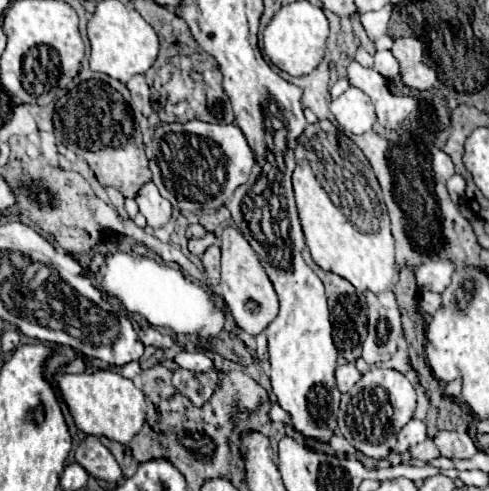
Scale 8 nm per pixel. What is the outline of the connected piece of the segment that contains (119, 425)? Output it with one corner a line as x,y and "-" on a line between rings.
99,370
93,374
65,374
57,376
59,390
71,410
77,428
91,436
105,436
109,440
129,444
145,424
145,396
143,392
125,376

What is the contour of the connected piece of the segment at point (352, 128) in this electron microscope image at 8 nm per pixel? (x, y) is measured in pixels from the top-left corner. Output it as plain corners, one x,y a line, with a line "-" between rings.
349,88
331,102
331,112
339,126
349,134
365,134
377,122
371,98
359,88

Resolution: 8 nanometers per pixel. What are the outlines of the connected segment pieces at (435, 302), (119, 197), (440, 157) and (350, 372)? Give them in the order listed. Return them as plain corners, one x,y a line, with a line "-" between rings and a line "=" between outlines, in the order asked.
423,292
421,294
421,306
423,306
423,310
427,314
433,316
439,310
439,306
441,306
441,294
437,294
437,292
=
107,188
107,194
109,194
109,200
111,200
111,204
119,210
119,214
121,214
121,218
123,220
127,220
129,216
127,216
127,212
125,212
125,206
123,206
123,194
119,192
119,190
115,190
115,188
=
443,150
433,154
433,162
431,164
433,164
433,170
435,170
435,178
449,180
455,174
453,172
453,162
451,162
451,158
=
343,364
343,366
337,366
337,372
335,372
335,378
337,378
337,388
341,392
347,392
355,386
355,382
359,382
363,374
355,368
355,364

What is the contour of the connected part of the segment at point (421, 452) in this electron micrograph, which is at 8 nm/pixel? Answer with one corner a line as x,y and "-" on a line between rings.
425,440
425,442
417,444
417,446
411,450
411,458
415,458
415,460
423,460
423,462
435,460
435,458
439,458
439,456
441,456
441,454
439,454
437,446
433,444
433,440

